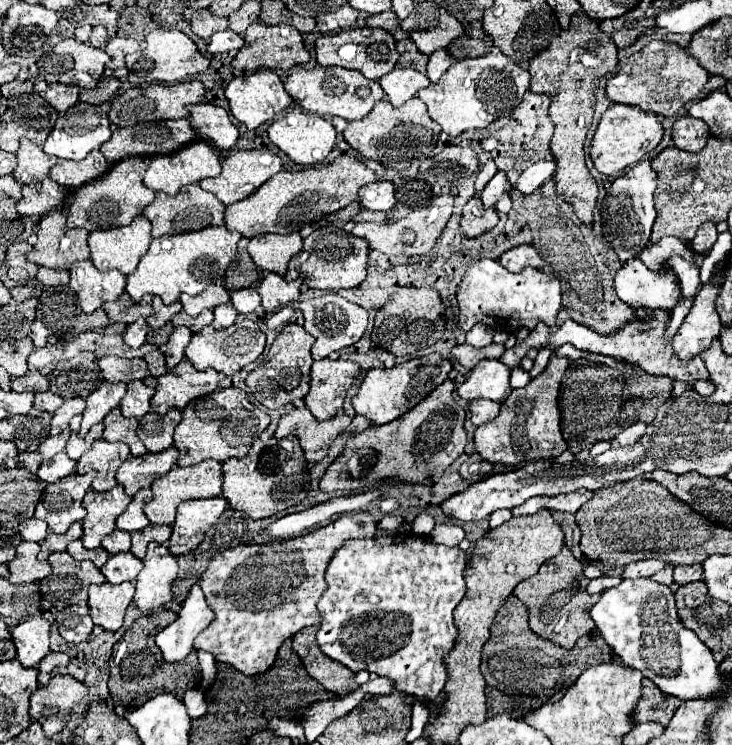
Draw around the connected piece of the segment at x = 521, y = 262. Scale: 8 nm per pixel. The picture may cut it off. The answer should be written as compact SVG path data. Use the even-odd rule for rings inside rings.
M522 244L522 246L516 246L508 252L504 252L500 256L500 264L504 264L508 268L508 272L520 272L528 266L532 266L532 268L544 266L540 254L534 250L534 246L528 246L528 244Z

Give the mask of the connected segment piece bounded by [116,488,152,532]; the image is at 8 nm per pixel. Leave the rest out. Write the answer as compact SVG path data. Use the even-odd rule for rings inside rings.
M150 488L140 490L140 492L132 498L130 506L118 516L116 528L126 530L126 532L144 530L144 528L150 524L150 520L148 520L146 514L144 514L144 506L146 506L146 502L148 502L150 498L152 498L152 490L150 490Z

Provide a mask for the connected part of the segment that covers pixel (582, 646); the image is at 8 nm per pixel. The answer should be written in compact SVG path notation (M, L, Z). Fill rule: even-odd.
M510 594L506 602L500 606L490 626L490 638L482 650L480 670L486 678L486 684L502 690L504 694L530 694L530 696L552 698L564 692L568 686L572 686L572 682L576 682L576 678L588 666L596 662L612 662L612 660L614 654L600 636L594 634L582 636L574 648L564 650L562 646L556 646L556 642L550 642L534 634L528 626L526 606L514 594ZM508 644L516 644L516 646L508 648Z

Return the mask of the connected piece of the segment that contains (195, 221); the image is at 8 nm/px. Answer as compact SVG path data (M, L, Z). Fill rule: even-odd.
M198 184L184 186L176 196L168 196L164 192L156 192L156 200L148 204L142 214L152 222L152 236L160 238L164 234L182 234L192 230L204 230L208 226L220 226L224 204L210 192L202 190Z

